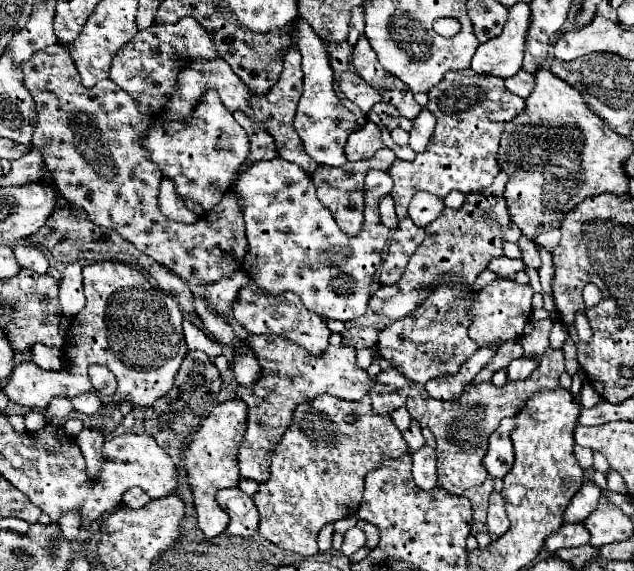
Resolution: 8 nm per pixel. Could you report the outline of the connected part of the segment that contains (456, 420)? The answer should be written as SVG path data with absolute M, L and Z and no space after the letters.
M546 349L540 361L540 367L530 375L530 379L518 383L506 383L504 387L494 387L492 383L482 383L476 387L468 387L458 399L438 401L428 395L424 385L414 383L410 389L406 409L420 423L420 427L428 427L438 445L438 485L450 495L462 495L470 487L478 487L486 479L484 457L488 451L488 437L498 427L504 417L514 417L524 405L526 399L536 395L542 389L554 390L558 387L558 379L564 371L564 353L562 349Z

